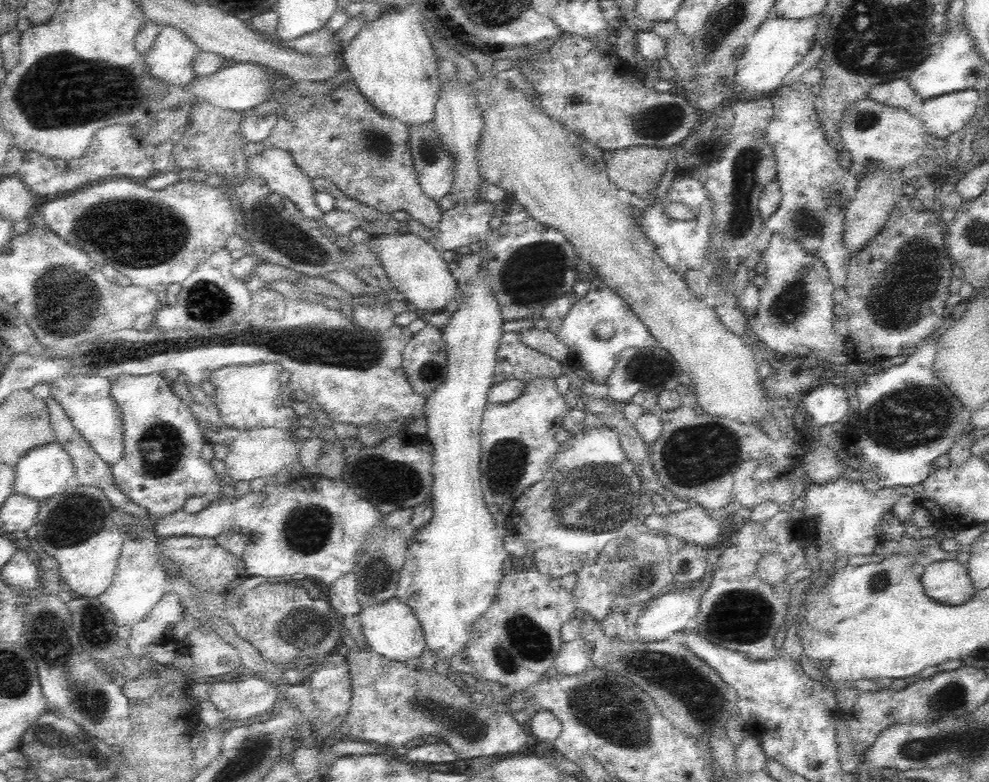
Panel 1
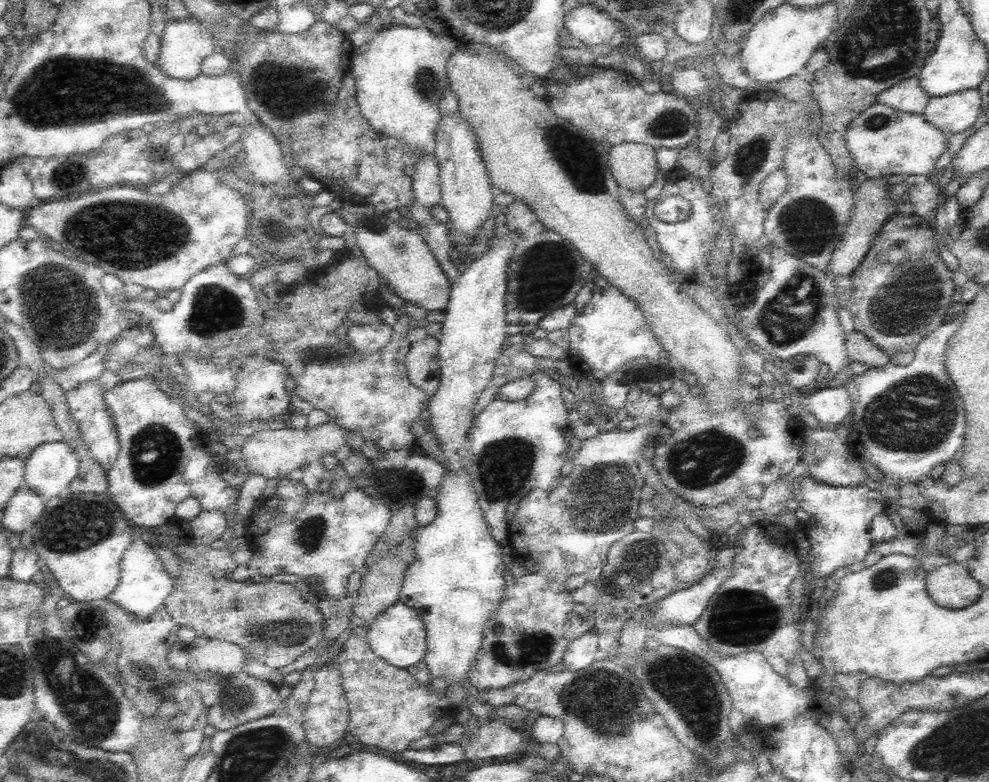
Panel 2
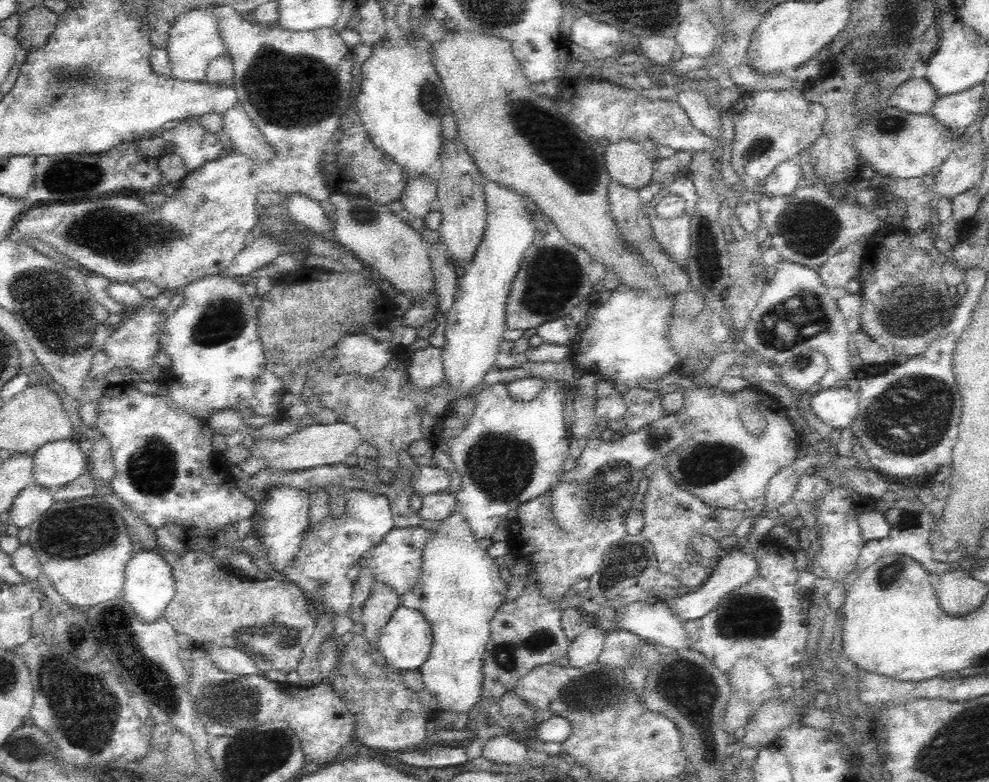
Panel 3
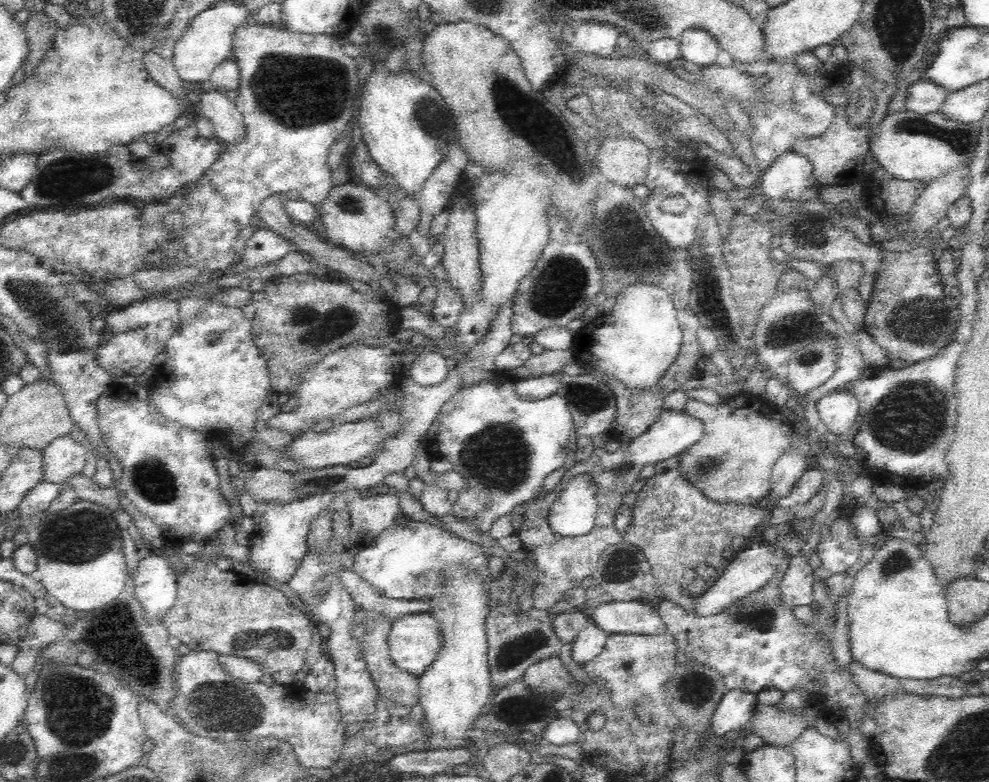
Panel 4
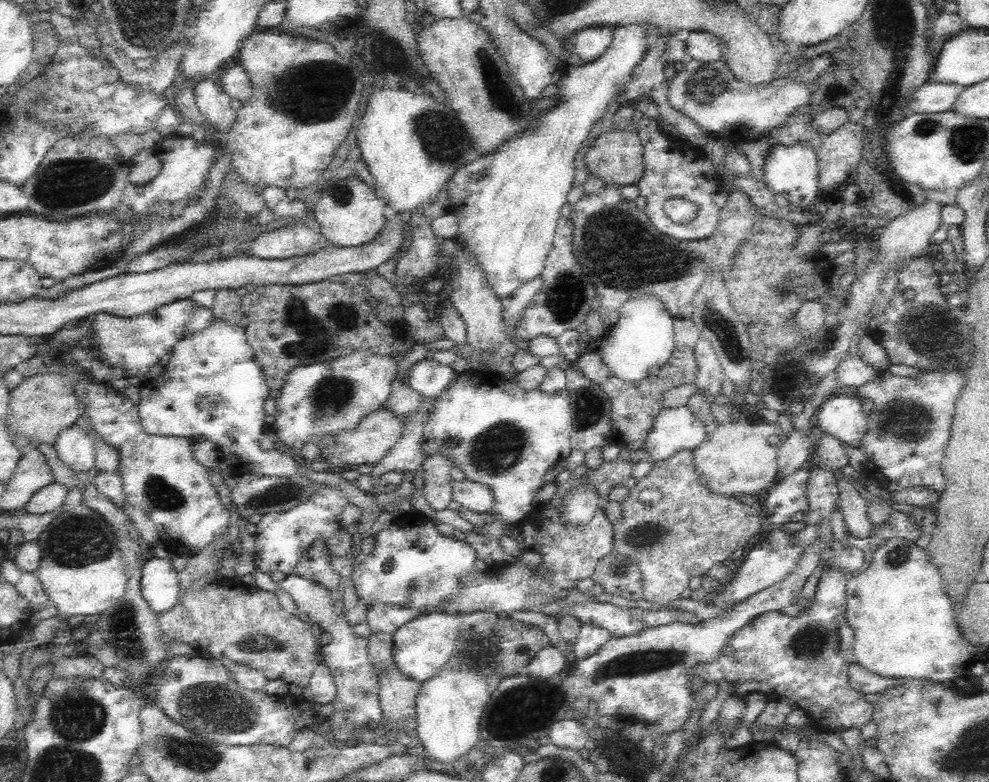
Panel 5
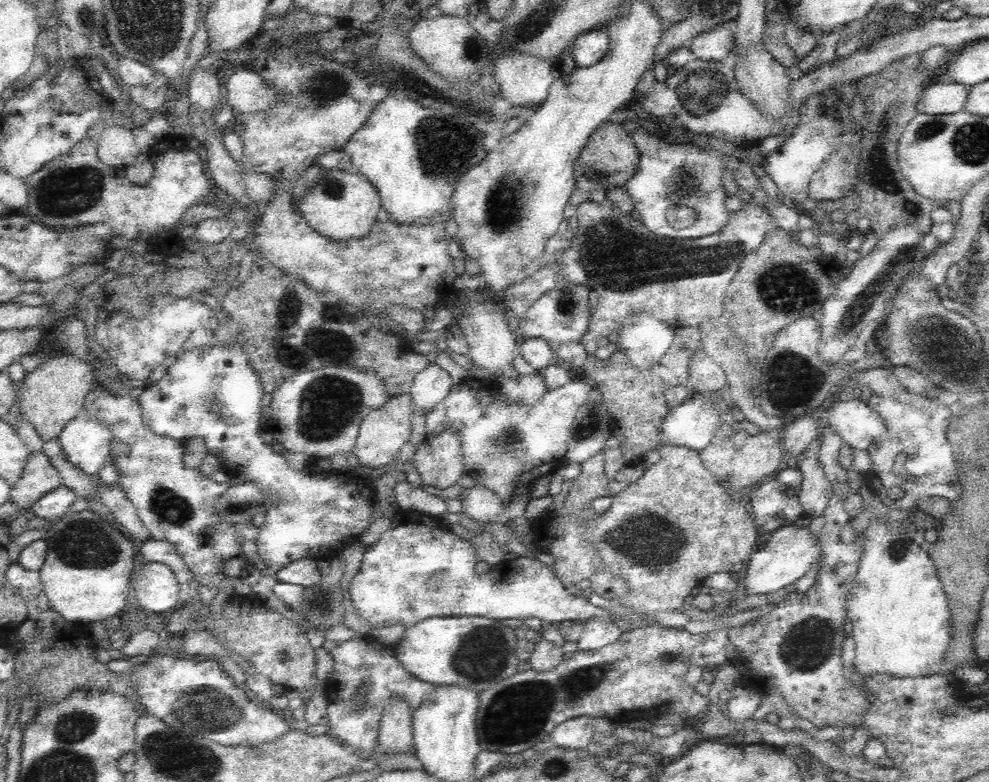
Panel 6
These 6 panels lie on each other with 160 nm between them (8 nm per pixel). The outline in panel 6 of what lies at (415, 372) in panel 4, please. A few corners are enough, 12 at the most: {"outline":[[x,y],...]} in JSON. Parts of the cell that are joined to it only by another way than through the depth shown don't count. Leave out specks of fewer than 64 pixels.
{"outline":[[428,363],[412,382],[413,404],[424,413],[450,392],[450,375]]}

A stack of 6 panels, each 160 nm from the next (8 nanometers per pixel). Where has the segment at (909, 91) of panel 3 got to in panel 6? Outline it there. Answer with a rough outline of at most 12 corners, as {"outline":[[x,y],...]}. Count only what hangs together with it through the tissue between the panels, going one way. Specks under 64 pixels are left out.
{"outline":[[935,80],[917,109],[956,114],[965,108],[966,85]]}

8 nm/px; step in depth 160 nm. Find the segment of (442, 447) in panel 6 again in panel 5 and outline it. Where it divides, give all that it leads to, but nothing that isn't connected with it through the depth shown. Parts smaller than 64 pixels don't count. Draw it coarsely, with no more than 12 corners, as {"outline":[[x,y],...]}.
{"outline":[[426,455],[422,496],[437,512],[453,500],[453,465]]}

